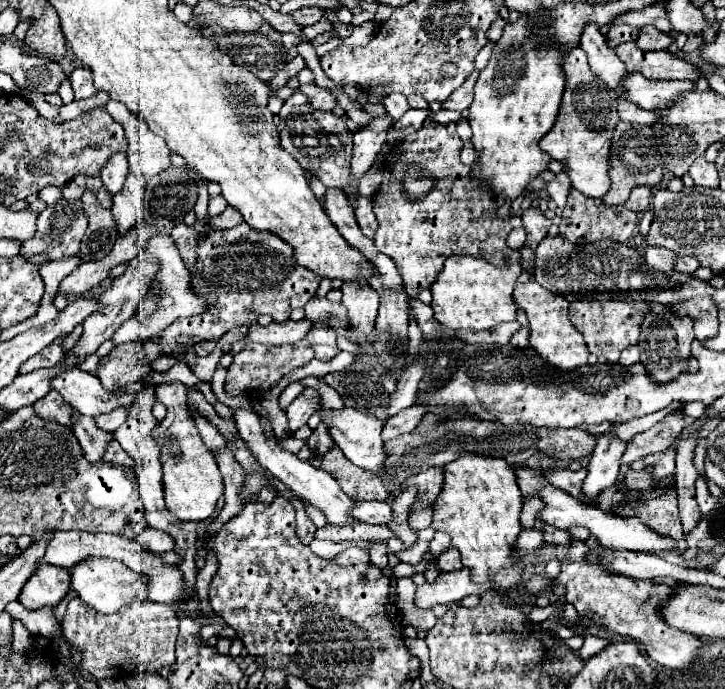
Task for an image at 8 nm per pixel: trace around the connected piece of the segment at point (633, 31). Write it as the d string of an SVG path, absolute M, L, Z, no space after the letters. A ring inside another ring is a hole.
M613 25L609 29L609 47L617 47L621 43L627 43L627 41L635 41L637 37L641 35L641 29L639 27L629 27L629 25Z

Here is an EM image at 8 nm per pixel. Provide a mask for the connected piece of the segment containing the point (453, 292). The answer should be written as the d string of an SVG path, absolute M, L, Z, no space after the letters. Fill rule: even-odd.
M453 255L445 259L443 271L431 285L433 293L433 313L435 319L449 329L491 329L503 321L517 319L517 305L511 297L517 277L521 275L521 265L505 265L497 267L487 263L485 259L469 257L469 255Z

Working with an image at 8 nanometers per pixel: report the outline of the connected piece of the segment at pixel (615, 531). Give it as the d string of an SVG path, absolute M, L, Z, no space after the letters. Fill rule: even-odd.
M519 465L515 469L515 475L517 475L517 485L519 489L523 491L525 497L533 497L535 491L539 495L539 499L543 501L543 509L537 513L537 519L545 525L553 525L553 527L561 527L561 529L569 529L569 527L587 527L591 531L591 535L595 535L599 539L599 543L603 547L613 547L613 549L629 549L629 551L649 551L653 555L661 555L661 553L673 553L675 551L675 545L673 539L665 539L661 535L657 535L655 531L649 531L649 527L641 525L639 519L621 519L621 517L615 517L607 511L601 511L599 507L593 507L593 505L585 505L577 499L573 499L569 493L565 493L563 489L557 489L553 487L543 473L531 469L531 467L525 467L525 465Z

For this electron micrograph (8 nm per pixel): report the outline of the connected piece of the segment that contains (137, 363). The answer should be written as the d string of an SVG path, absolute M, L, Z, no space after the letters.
M133 341L113 347L111 353L99 361L95 375L107 389L119 393L117 387L135 383L149 371L151 367L141 349L141 343Z

